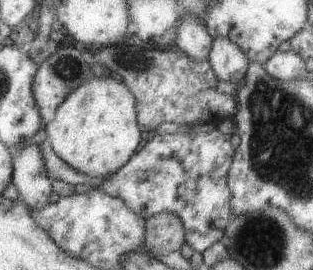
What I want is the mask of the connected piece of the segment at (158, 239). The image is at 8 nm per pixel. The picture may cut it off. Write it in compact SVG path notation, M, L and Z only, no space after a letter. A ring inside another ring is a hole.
M168 211L145 219L144 250L159 253L179 251L184 243L184 229L181 220Z

